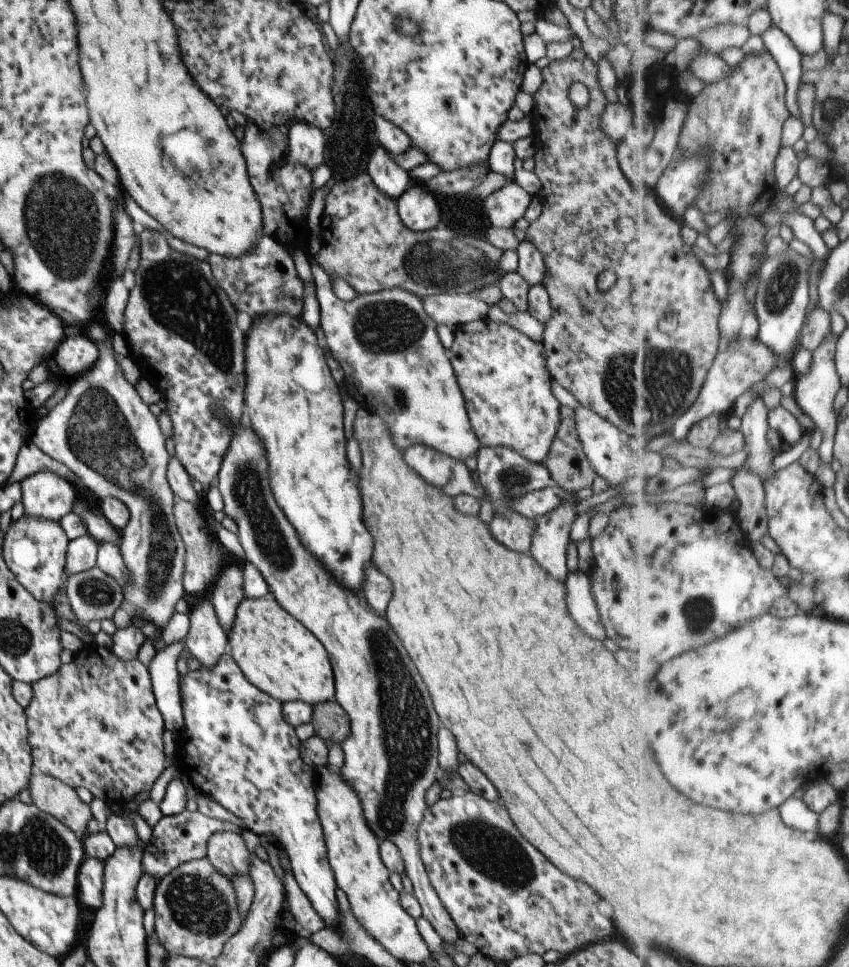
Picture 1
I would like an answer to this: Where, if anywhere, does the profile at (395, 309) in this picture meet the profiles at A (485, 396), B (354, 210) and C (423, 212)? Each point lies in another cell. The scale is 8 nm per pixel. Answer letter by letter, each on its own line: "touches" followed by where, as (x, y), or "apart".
A: touches (463, 402)
B: touches (391, 288)
C: apart

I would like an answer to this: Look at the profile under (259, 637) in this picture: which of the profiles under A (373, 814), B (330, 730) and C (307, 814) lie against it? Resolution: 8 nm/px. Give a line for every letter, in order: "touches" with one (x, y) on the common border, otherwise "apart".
A: touches (312, 635)
B: touches (322, 701)
C: touches (249, 681)

